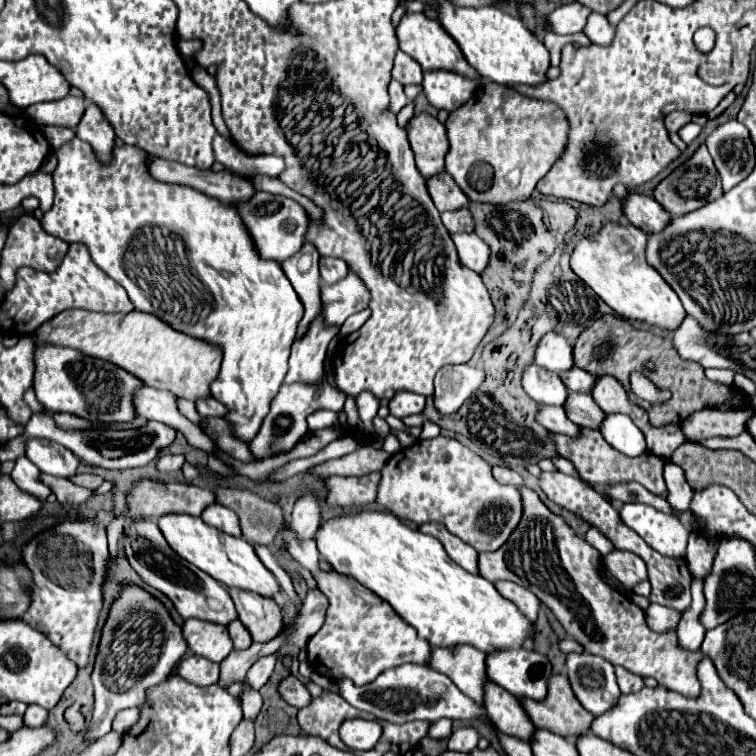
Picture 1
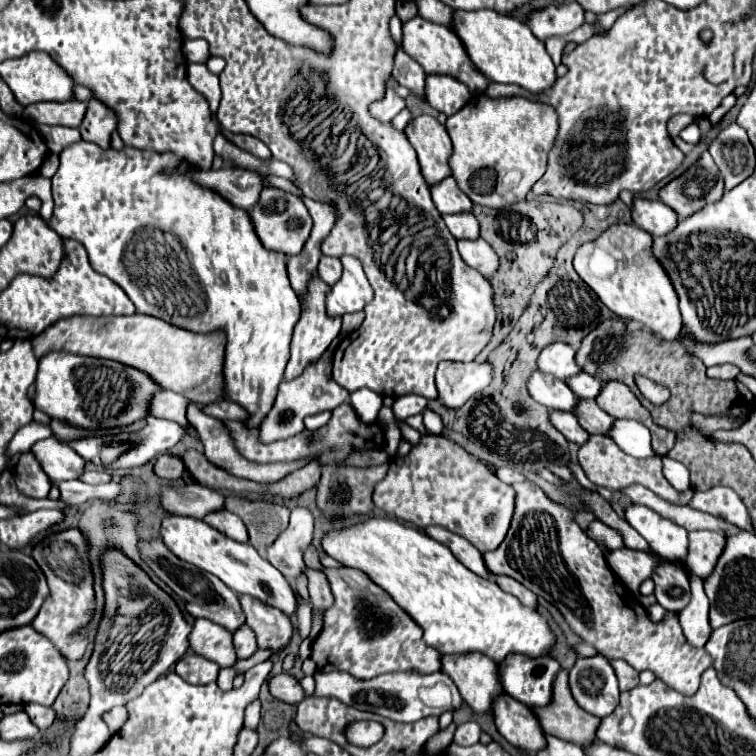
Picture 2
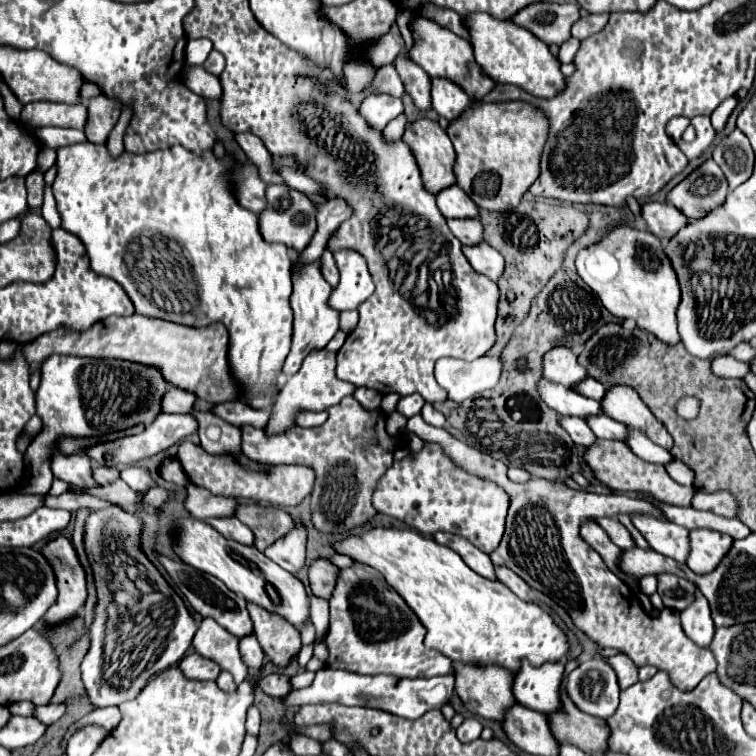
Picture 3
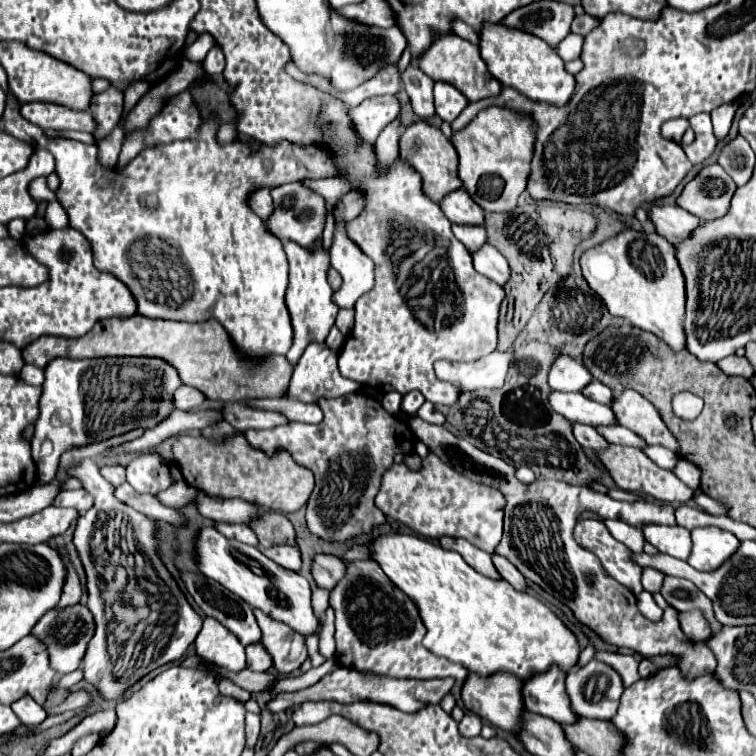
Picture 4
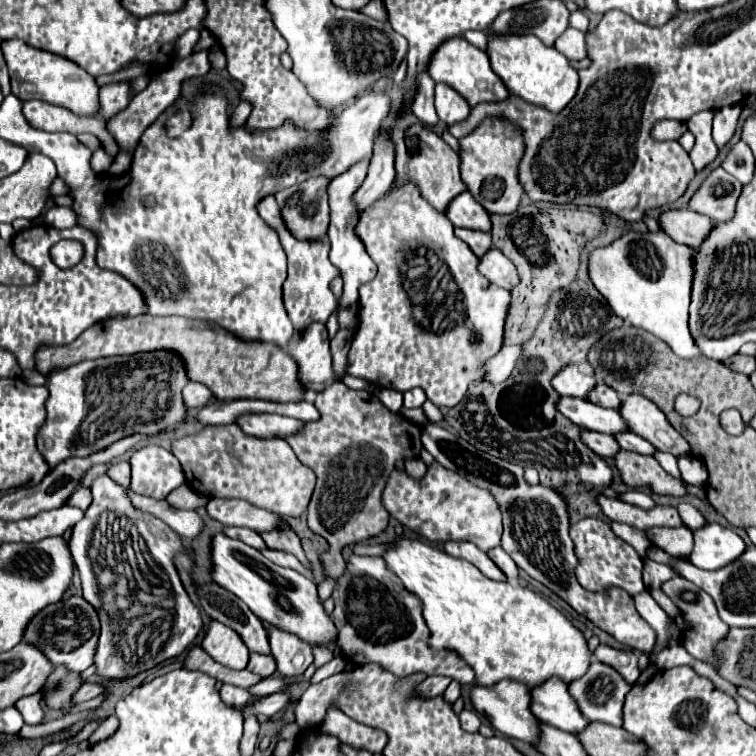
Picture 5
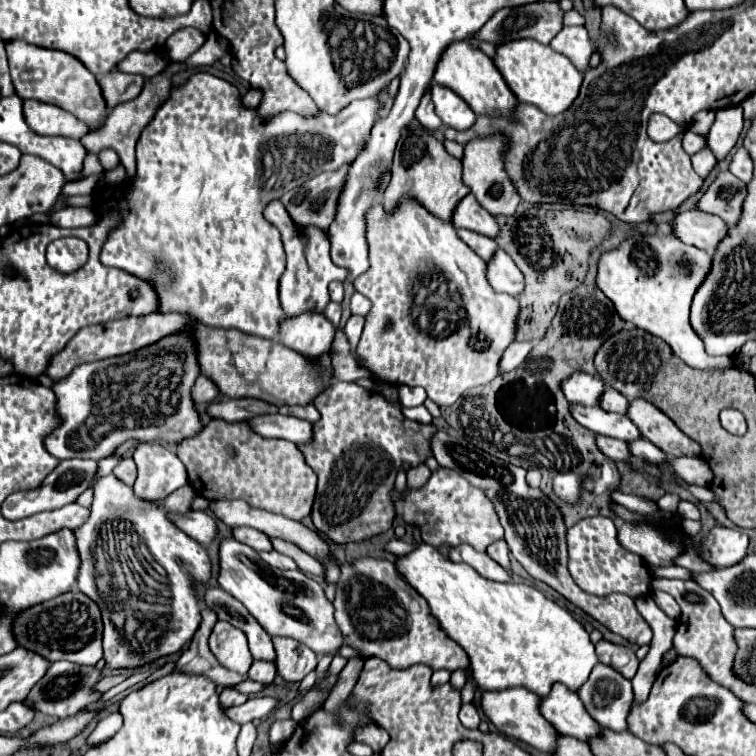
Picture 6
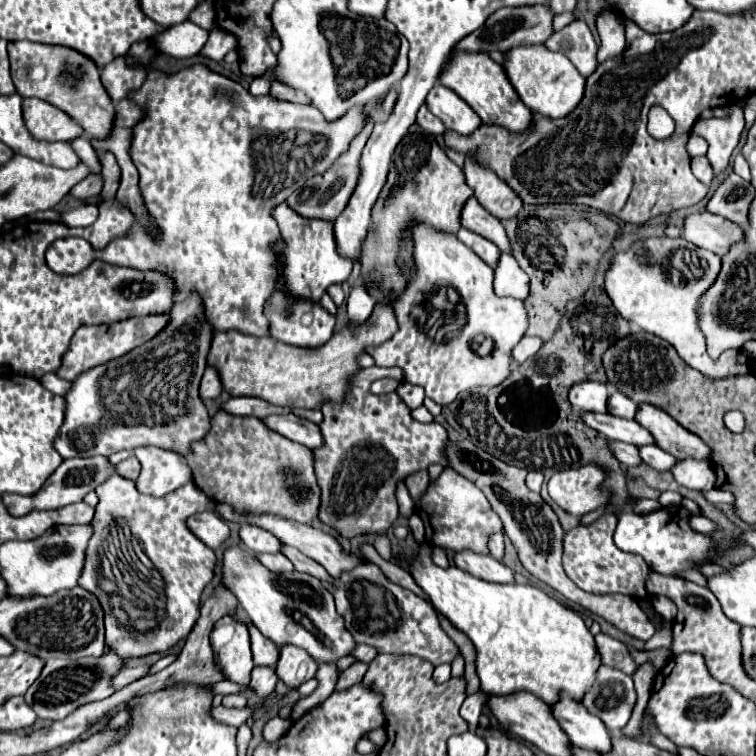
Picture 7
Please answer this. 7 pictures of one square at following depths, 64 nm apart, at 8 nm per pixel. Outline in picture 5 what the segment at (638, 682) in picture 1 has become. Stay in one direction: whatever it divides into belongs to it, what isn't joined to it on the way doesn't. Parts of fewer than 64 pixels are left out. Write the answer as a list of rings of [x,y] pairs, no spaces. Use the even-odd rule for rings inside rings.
[[[598,646],[594,656],[596,656],[596,660],[600,660],[600,662],[604,662],[608,666],[614,666],[628,684],[634,684],[638,680],[638,676],[640,676],[638,658],[632,652],[614,650],[610,646]]]

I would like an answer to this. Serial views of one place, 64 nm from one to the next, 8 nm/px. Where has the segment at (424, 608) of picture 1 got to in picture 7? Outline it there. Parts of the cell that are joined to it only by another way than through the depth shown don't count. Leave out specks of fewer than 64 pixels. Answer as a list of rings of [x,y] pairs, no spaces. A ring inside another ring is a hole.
[[[428,544],[420,546],[420,552],[416,560],[410,564],[408,572],[412,574],[414,582],[428,594],[432,606],[436,612],[440,612],[444,618],[450,620],[450,624],[466,634],[470,642],[476,648],[476,672],[480,678],[480,690],[486,694],[514,694],[520,690],[532,692],[544,702],[552,704],[556,702],[560,692],[566,692],[570,698],[576,698],[578,702],[584,696],[584,690],[592,686],[596,670],[600,666],[600,654],[594,644],[594,636],[586,628],[584,620],[564,608],[554,598],[546,596],[542,590],[530,586],[530,584],[494,584],[484,582],[476,576],[472,576],[466,570],[460,570],[458,566],[440,568],[432,562],[432,548]]]

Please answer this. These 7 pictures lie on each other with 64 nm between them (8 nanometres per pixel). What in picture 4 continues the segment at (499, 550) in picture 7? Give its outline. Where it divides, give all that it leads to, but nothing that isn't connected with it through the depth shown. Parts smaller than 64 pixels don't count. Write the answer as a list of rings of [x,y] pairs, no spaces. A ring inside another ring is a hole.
[[[492,554],[492,560],[494,560],[494,566],[496,566],[498,574],[506,582],[510,582],[518,592],[526,592],[526,580],[524,580],[524,576],[506,558],[500,558],[498,554]]]

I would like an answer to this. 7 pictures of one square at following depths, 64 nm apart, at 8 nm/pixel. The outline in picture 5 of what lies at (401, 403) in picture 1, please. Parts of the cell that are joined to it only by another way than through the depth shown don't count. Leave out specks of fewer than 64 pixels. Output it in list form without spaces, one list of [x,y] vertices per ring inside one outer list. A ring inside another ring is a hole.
[[[412,388],[404,392],[404,408],[420,408],[424,400],[426,400],[426,394],[420,388]]]

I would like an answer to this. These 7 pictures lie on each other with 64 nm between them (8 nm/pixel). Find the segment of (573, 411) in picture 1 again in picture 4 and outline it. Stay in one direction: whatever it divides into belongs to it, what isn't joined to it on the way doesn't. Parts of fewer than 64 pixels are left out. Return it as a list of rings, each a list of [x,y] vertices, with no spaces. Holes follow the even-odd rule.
[[[620,424],[596,426],[596,430],[602,438],[606,438],[612,444],[626,444],[626,446],[632,446],[632,448],[644,448],[646,446],[646,442],[638,434],[634,434],[632,430],[620,426]]]

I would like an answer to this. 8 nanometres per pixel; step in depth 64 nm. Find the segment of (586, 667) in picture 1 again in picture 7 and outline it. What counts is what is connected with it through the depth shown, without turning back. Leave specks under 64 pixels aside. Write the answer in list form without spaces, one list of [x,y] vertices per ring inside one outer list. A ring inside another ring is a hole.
[[[600,666],[596,680],[586,690],[582,702],[588,712],[598,716],[606,724],[610,732],[622,730],[628,724],[632,708],[636,704],[634,682],[628,674],[616,668]]]

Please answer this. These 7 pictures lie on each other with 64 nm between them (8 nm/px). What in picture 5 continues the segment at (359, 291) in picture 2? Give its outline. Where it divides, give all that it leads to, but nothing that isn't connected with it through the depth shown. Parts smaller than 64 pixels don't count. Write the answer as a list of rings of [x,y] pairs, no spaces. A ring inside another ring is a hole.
[[[368,160],[356,162],[356,166],[350,166],[344,174],[340,174],[328,182],[328,200],[330,200],[330,212],[332,212],[332,222],[328,228],[330,260],[340,270],[340,276],[344,280],[344,292],[338,300],[342,308],[354,306],[358,302],[358,288],[376,276],[376,264],[366,254],[362,242],[356,238],[356,234],[352,230],[352,226],[356,226],[356,218],[358,218],[356,210],[352,210],[352,194],[358,190],[360,182],[364,182],[366,172],[368,172]]]

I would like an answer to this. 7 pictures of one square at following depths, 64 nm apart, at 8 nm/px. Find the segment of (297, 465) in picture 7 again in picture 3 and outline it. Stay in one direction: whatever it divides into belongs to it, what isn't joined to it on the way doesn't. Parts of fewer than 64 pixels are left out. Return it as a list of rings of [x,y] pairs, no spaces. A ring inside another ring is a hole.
[[[190,440],[180,442],[178,456],[182,462],[184,472],[188,474],[188,480],[196,486],[202,486],[210,490],[212,494],[220,496],[232,496],[232,498],[244,498],[252,502],[272,502],[274,506],[296,506],[300,504],[314,488],[314,470],[308,466],[274,466],[268,472],[248,472],[244,470],[234,456],[212,456],[204,452],[202,446],[192,444]]]

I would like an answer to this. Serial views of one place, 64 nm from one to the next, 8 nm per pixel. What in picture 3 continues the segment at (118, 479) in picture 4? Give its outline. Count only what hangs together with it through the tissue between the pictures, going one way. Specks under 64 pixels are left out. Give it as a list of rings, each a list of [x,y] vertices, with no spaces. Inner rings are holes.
[[[100,466],[100,468],[94,468],[92,470],[92,478],[96,478],[96,482],[100,484],[110,484],[114,480],[118,480],[118,470],[116,468],[110,468],[110,466]]]

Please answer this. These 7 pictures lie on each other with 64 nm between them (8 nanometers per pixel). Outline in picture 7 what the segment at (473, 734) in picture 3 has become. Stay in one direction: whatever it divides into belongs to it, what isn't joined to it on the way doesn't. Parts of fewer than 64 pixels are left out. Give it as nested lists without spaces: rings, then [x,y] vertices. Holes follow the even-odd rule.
[[[476,692],[476,694],[468,696],[468,698],[464,700],[462,708],[460,708],[460,716],[468,722],[468,726],[470,726],[472,730],[478,728],[478,718],[480,718],[480,712],[482,712],[486,700],[488,700],[488,694]]]

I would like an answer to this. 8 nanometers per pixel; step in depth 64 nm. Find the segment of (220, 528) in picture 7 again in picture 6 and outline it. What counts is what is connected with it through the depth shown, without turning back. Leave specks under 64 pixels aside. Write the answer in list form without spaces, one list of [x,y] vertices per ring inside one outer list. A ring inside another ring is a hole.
[[[186,512],[186,514],[168,514],[168,520],[178,526],[192,540],[208,546],[216,536],[216,522],[206,512]]]

